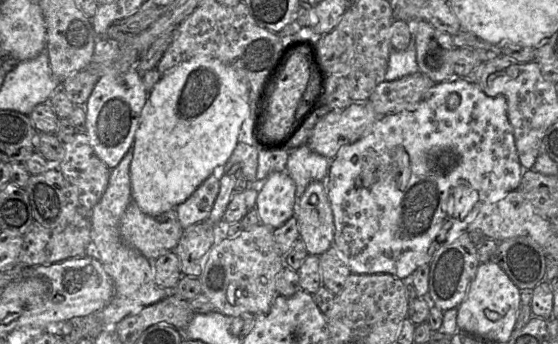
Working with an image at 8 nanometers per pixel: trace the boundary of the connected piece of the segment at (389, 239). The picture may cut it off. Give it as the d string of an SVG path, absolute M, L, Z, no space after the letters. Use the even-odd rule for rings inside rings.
M453 78L435 84L413 110L378 116L364 136L352 144L341 146L335 157L330 160L329 173L322 183L333 212L335 226L333 246L353 274L391 274L398 279L404 279L412 275L418 267L430 264L439 248L466 232L470 222L484 206L496 203L510 192L517 190L523 171L515 146L513 127L508 119L505 97L489 97L474 81L462 78ZM451 93L460 96L460 104L455 110L449 110L446 104Z

